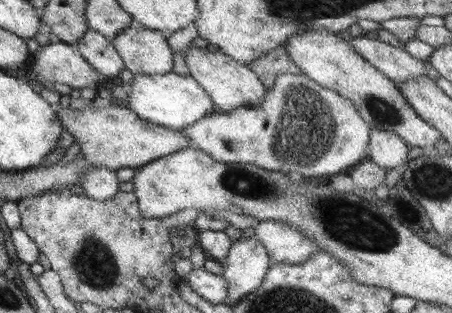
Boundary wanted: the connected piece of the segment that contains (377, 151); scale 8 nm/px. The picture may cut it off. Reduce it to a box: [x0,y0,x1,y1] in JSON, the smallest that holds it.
[367,129,409,169]

